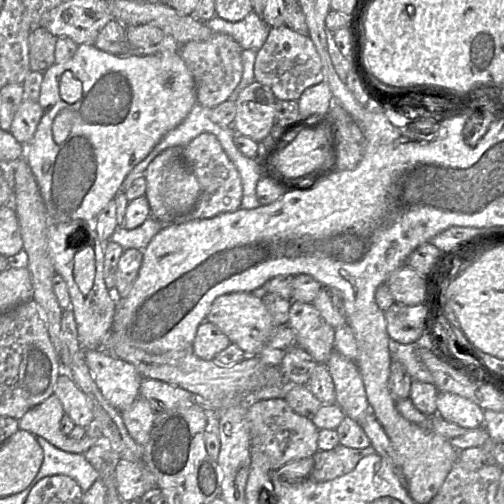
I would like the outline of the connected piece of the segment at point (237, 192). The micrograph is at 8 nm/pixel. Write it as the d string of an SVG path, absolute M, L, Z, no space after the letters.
M210 133L200 134L182 148L182 155L199 182L200 196L188 213L171 224L212 218L240 208L243 188L239 172L215 135Z

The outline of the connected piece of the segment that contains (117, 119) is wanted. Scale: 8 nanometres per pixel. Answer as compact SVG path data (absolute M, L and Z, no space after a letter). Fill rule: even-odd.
M81 44L78 45L76 53L69 61L60 64L54 63L43 74L38 103L42 108L42 116L32 140L26 145L26 153L24 157L39 186L49 220L55 223L65 223L74 220L94 222L104 207L120 192L120 186L127 175L138 163L148 156L152 149L169 131L177 127L186 118L193 106L197 103L197 99L196 86L192 73L178 52L162 52L152 55L116 56L96 48L93 44ZM66 71L72 72L82 83L83 88L81 98L72 104L63 101L59 93L60 79L62 74ZM63 109L71 111L72 126L67 138L61 143L56 143L53 137L52 123L57 113Z

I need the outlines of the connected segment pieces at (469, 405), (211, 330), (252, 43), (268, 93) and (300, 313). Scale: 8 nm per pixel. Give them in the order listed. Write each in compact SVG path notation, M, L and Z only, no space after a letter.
M438 392L437 413L463 428L484 426L484 410L471 400L450 392Z
M204 321L197 329L191 350L197 357L211 361L231 343L217 326Z
M254 11L238 22L230 22L218 16L202 22L214 33L231 36L242 49L254 51L258 51L264 45L271 29L263 17Z
M256 80L243 89L235 100L235 132L256 142L264 140L275 125L276 100L272 90Z
M292 301L287 325L295 331L297 346L318 364L326 364L333 351L335 329L321 317L315 306Z

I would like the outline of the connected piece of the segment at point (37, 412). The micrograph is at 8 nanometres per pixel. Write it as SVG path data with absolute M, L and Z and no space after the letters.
M52 394L45 401L28 410L18 420L19 428L46 439L59 449L78 454L84 454L103 438L99 422L95 419L86 428L86 435L81 440L74 440L64 435L60 429L64 414L59 398Z

